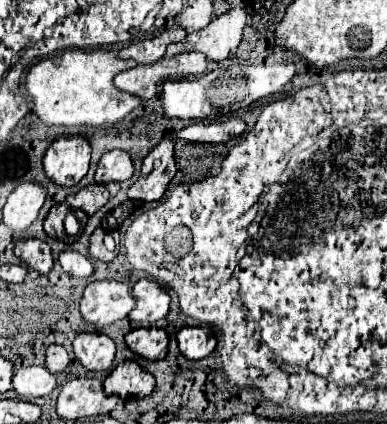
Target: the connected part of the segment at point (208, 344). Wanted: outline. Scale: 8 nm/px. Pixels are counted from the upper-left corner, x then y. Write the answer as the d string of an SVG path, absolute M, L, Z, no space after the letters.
M184 327L178 331L176 339L180 353L190 361L208 357L216 347L216 339L206 327Z

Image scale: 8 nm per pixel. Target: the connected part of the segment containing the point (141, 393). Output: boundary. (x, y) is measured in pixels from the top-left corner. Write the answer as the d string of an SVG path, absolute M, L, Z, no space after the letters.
M120 363L104 381L104 391L106 395L118 395L120 399L142 399L148 397L154 391L154 377L140 369L136 363Z

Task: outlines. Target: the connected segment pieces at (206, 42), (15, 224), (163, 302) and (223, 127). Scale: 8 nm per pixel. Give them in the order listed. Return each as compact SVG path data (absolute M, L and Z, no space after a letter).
M240 7L230 9L220 17L212 19L210 25L206 25L204 29L186 35L182 43L174 43L166 47L166 55L170 57L182 51L198 51L206 55L206 59L210 61L222 61L232 51L236 51L238 43L242 41L244 21L246 21L244 9Z
M36 183L18 185L4 205L4 223L12 231L26 231L38 217L46 199L46 189Z
M142 279L132 287L132 295L136 297L136 307L128 315L132 323L152 325L166 317L170 309L170 295L158 283Z
M228 119L224 123L194 123L178 133L184 141L198 143L226 143L238 135L242 135L246 123L242 119Z

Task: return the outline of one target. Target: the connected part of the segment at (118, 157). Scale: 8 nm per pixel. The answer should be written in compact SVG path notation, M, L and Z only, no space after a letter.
M114 149L100 157L94 181L96 183L112 183L112 181L120 183L120 181L128 181L132 173L134 173L134 167L132 167L130 155L126 151Z

